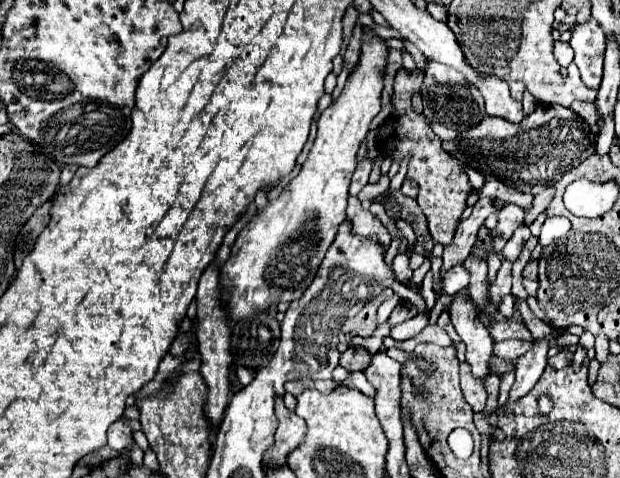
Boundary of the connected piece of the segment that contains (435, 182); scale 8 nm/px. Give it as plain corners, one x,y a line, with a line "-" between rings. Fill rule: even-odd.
401,67
397,71
395,83
393,83
393,115
379,125
377,139
379,139
379,151
387,157
393,157
393,161
403,161
403,157
407,155
411,157
405,177
419,183
417,203
427,215
433,241
447,245
451,243
459,217
463,209
467,207
465,201
471,191
471,183
465,173
465,165
455,155
443,149
443,141
433,133
425,115
413,111
413,95
421,93
423,75
425,71
419,71
419,69
409,73

